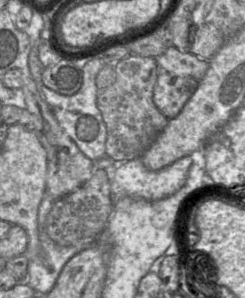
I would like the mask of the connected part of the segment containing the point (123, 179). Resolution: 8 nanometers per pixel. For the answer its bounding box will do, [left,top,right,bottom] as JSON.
[105,155,197,207]

